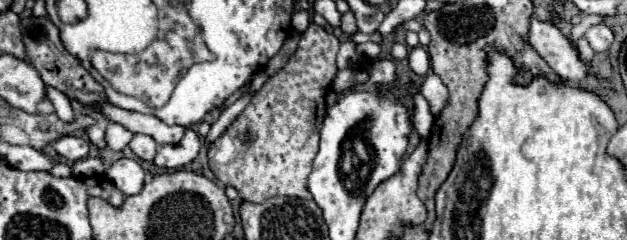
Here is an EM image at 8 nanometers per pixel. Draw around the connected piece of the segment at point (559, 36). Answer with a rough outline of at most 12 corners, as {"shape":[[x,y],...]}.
{"shape":[[532,18],[530,44],[564,80],[590,64],[554,24]]}

